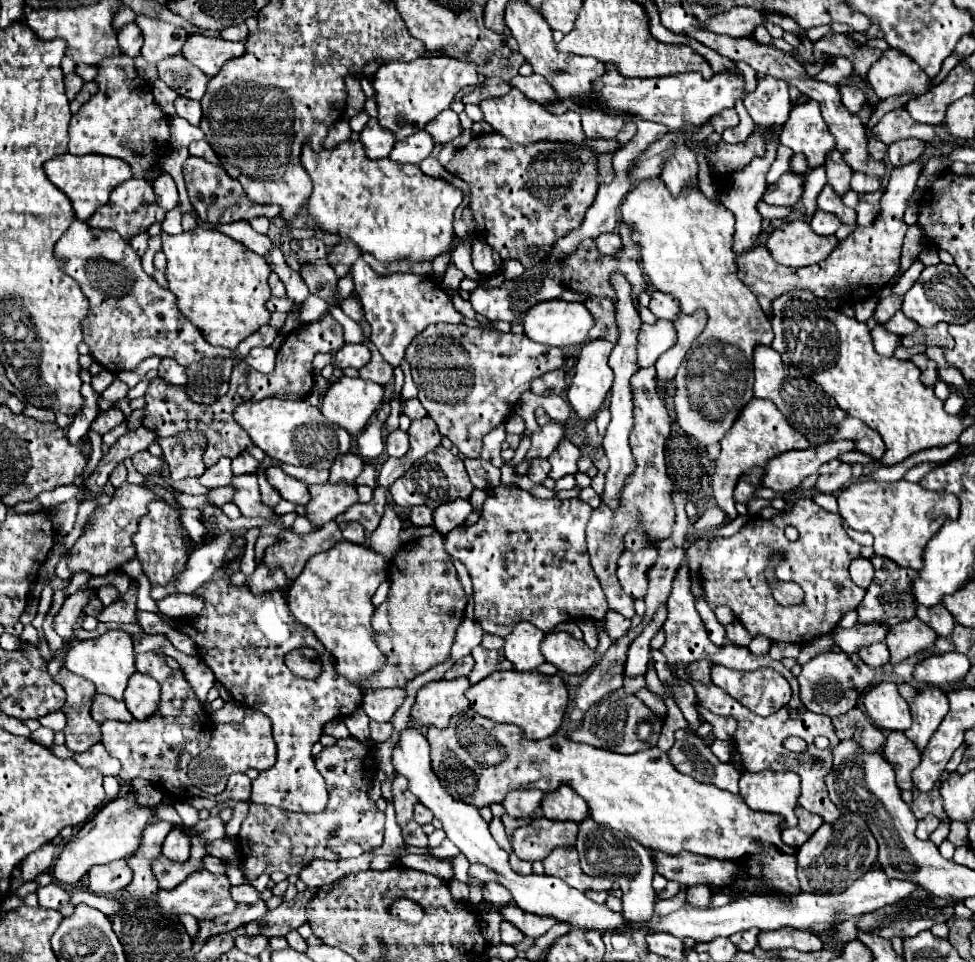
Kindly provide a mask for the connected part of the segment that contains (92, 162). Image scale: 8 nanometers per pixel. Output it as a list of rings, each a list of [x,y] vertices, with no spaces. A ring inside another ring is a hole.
[[[70,152],[48,160],[44,164],[44,172],[50,178],[50,182],[72,200],[78,220],[88,220],[100,206],[104,206],[108,202],[108,194],[118,184],[132,178],[132,168],[128,168],[128,164],[124,164],[124,160],[116,160],[110,156],[96,156],[96,154],[72,156]]]

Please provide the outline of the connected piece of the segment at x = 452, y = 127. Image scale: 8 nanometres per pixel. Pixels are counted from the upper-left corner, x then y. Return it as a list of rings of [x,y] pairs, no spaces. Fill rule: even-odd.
[[[444,110],[440,116],[436,116],[436,120],[432,120],[432,124],[426,126],[426,130],[434,138],[434,142],[446,144],[452,142],[462,132],[462,126],[454,110]]]

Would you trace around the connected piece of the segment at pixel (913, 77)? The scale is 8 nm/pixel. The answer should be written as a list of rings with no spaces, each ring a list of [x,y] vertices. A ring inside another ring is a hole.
[[[896,48],[884,50],[880,60],[868,70],[866,78],[880,100],[902,94],[920,96],[930,88],[930,78],[920,66],[914,60],[908,60],[902,52],[896,52]]]

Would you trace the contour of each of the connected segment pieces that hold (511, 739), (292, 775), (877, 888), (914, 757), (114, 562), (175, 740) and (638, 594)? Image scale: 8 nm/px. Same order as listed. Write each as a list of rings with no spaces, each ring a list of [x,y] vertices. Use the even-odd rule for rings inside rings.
[[[472,712],[452,716],[448,728],[428,728],[426,738],[432,754],[432,770],[438,776],[440,784],[456,796],[456,800],[464,800],[474,804],[476,808],[484,808],[490,804],[500,804],[510,790],[516,788],[540,788],[542,792],[554,792],[560,786],[572,786],[576,794],[580,794],[594,822],[610,826],[626,834],[628,838],[644,844],[650,850],[662,850],[670,854],[678,854],[682,850],[718,858],[718,860],[738,860],[746,854],[752,854],[760,848],[760,842],[772,844],[786,854],[796,854],[794,848],[786,846],[780,838],[780,822],[782,816],[768,812],[758,812],[746,806],[740,794],[724,792],[712,784],[702,784],[686,774],[680,774],[668,760],[668,754],[660,748],[648,748],[636,754],[616,754],[602,748],[594,748],[588,744],[578,744],[568,740],[566,736],[554,734],[540,742],[528,740],[522,736],[520,726],[516,724],[500,724],[488,718],[480,718]]]
[[[222,568],[194,594],[202,596],[206,606],[198,618],[182,626],[182,632],[194,640],[198,656],[234,700],[244,708],[260,710],[274,726],[278,758],[272,768],[260,772],[258,778],[252,780],[250,802],[272,804],[292,812],[322,812],[328,802],[328,790],[324,778],[316,770],[312,746],[320,740],[326,722],[346,718],[360,706],[360,688],[340,678],[330,662],[322,662],[324,670],[314,680],[294,676],[286,668],[284,656],[294,648],[308,646],[320,654],[324,646],[310,628],[300,626],[292,618],[284,594],[272,592],[254,596],[248,588],[232,588]]]
[[[866,872],[862,878],[852,882],[840,894],[798,894],[794,900],[774,898],[774,896],[748,896],[738,898],[716,910],[676,910],[668,916],[652,916],[648,922],[650,932],[670,932],[678,938],[690,936],[696,942],[710,942],[718,936],[732,936],[742,930],[758,928],[758,930],[778,930],[784,926],[792,926],[798,930],[824,930],[836,920],[848,920],[850,916],[862,916],[866,912],[874,912],[884,906],[894,906],[900,900],[906,900],[920,886],[910,884],[910,880],[890,880],[884,872]]]
[[[892,732],[882,748],[884,758],[894,766],[896,784],[900,790],[912,790],[912,770],[920,764],[922,754],[904,732]]]
[[[124,482],[112,496],[112,502],[110,504],[104,504],[104,506],[98,506],[94,510],[94,524],[92,528],[88,528],[80,538],[78,542],[70,548],[70,570],[76,572],[76,570],[88,570],[92,576],[104,576],[106,572],[110,572],[112,568],[120,568],[122,562],[130,560],[136,556],[134,552],[134,544],[132,544],[132,534],[136,532],[136,524],[138,524],[138,518],[142,514],[146,514],[146,504],[150,500],[154,500],[156,496],[146,490],[144,486],[140,484],[128,484]]]
[[[156,652],[136,654],[136,670],[156,678],[160,684],[162,698],[158,710],[154,716],[142,722],[104,722],[100,726],[102,744],[114,758],[122,762],[122,780],[140,776],[152,784],[158,784],[160,788],[190,788],[190,796],[202,796],[202,792],[188,780],[188,764],[210,744],[210,714],[194,696],[190,684],[184,680],[184,674],[180,670],[172,670]]]
[[[636,528],[636,532],[628,532],[624,536],[624,552],[618,560],[616,576],[620,580],[622,590],[634,600],[644,598],[646,594],[646,570],[656,562],[656,544],[646,546],[644,528]]]

